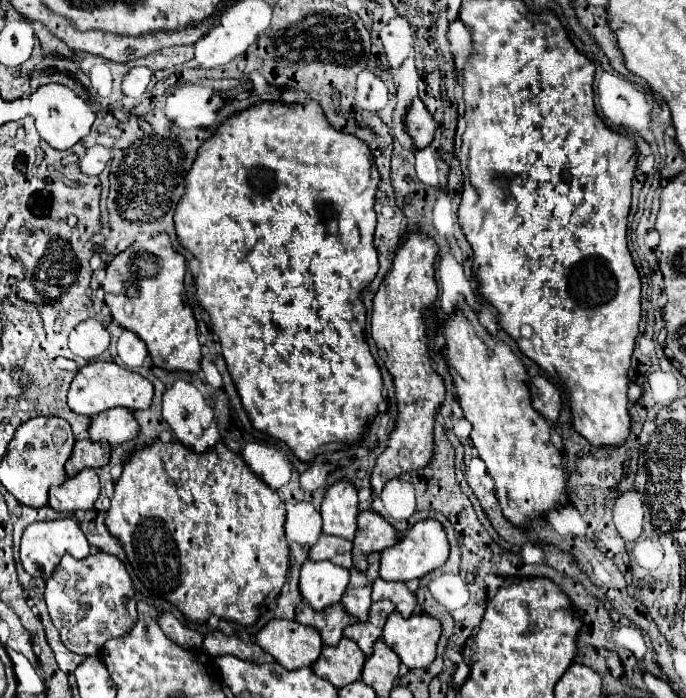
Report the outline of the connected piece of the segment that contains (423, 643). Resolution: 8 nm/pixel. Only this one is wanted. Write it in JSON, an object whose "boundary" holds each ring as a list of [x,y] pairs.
{"boundary":[[[397,611],[389,615],[383,627],[383,641],[409,669],[429,667],[435,659],[441,623],[425,613],[403,619]]]}

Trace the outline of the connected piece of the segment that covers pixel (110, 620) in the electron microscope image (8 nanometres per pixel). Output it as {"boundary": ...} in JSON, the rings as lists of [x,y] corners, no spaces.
{"boundary":[[[101,551],[85,559],[65,555],[47,581],[45,603],[63,645],[81,657],[97,655],[109,639],[123,637],[137,621],[135,591],[125,565],[119,557]]]}

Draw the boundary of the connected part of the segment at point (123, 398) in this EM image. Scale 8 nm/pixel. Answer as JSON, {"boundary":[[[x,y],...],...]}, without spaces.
{"boundary":[[[95,361],[77,371],[77,375],[73,377],[73,383],[69,387],[67,403],[69,403],[71,411],[75,411],[79,415],[95,417],[97,413],[113,409],[113,407],[147,409],[151,405],[151,397],[153,397],[153,385],[139,373],[131,373],[113,361],[107,361],[107,363]]]}

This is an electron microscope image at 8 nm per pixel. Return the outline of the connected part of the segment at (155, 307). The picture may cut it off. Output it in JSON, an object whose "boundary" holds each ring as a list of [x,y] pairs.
{"boundary":[[[159,233],[145,243],[133,243],[113,257],[107,265],[107,277],[101,283],[105,303],[113,319],[137,333],[149,349],[153,363],[167,371],[199,371],[201,345],[197,341],[197,321],[193,309],[183,301],[185,257],[171,245],[167,233]]]}

